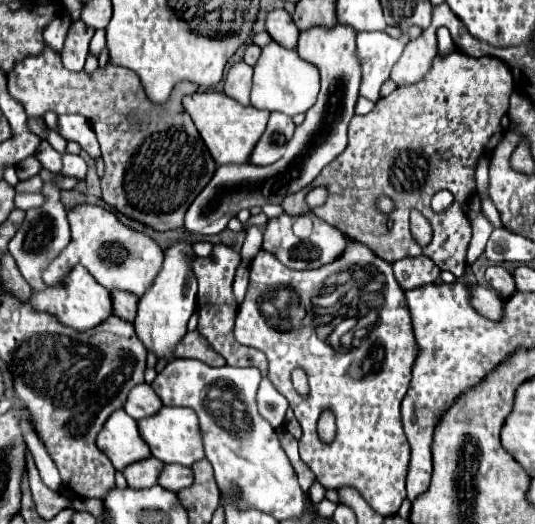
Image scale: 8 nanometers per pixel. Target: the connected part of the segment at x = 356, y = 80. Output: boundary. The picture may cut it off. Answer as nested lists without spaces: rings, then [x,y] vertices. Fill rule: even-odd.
[[[337,23],[331,29],[315,25],[301,33],[297,51],[305,61],[317,65],[321,73],[321,91],[317,103],[305,113],[305,121],[297,125],[295,135],[287,145],[287,153],[277,163],[267,167],[251,163],[245,163],[243,167],[217,167],[213,179],[187,209],[185,229],[203,235],[217,235],[241,209],[251,209],[255,205],[263,207],[265,203],[281,203],[285,195],[309,185],[325,165],[343,153],[347,147],[347,125],[355,115],[361,83],[361,63],[357,59],[355,37],[357,31],[345,23]]]

